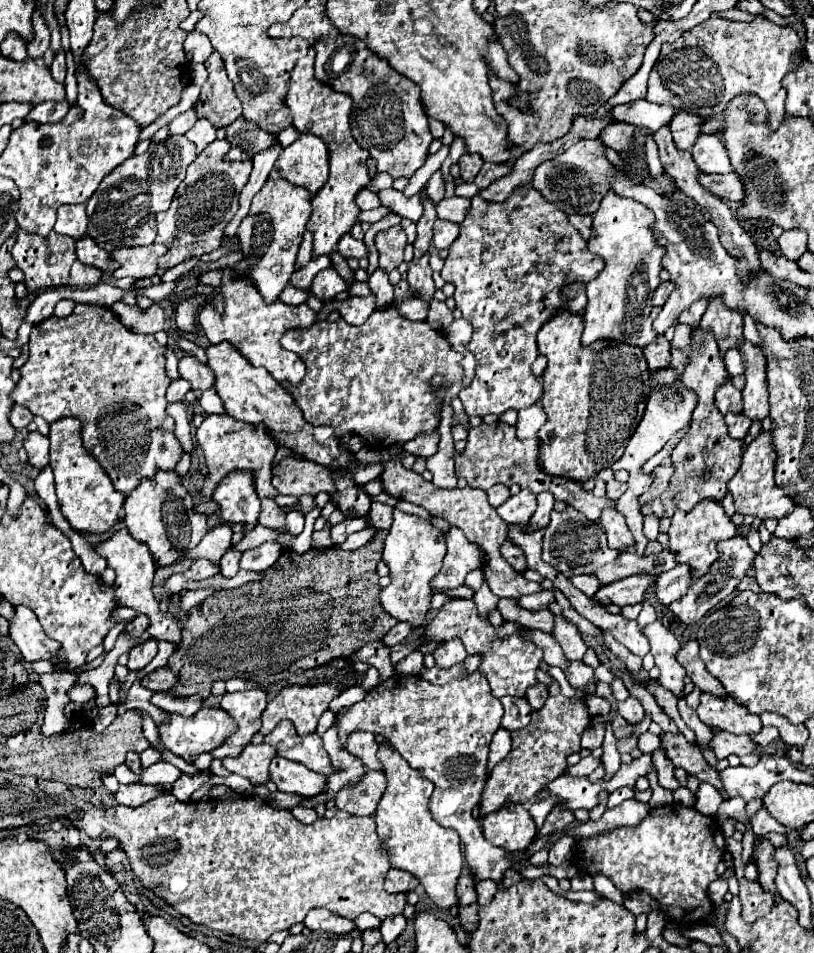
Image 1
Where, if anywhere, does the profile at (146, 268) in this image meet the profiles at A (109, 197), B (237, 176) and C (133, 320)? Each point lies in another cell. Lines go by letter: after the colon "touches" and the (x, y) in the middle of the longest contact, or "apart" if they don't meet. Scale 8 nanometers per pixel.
A: touches (132, 246)
B: touches (164, 253)
C: apart

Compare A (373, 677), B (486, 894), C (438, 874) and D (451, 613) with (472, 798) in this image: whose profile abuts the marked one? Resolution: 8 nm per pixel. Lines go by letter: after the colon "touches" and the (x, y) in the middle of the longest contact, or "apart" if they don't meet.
A: touches (375, 686)
B: touches (488, 878)
C: touches (429, 800)
D: touches (488, 684)

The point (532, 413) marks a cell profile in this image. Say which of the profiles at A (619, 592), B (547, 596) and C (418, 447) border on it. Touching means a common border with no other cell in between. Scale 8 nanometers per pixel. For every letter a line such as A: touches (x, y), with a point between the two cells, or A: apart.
A: apart
B: apart
C: apart

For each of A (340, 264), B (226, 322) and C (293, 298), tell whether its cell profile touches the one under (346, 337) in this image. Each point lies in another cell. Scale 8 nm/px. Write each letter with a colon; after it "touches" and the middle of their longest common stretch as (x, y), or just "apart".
A: apart
B: touches (295, 353)
C: apart

